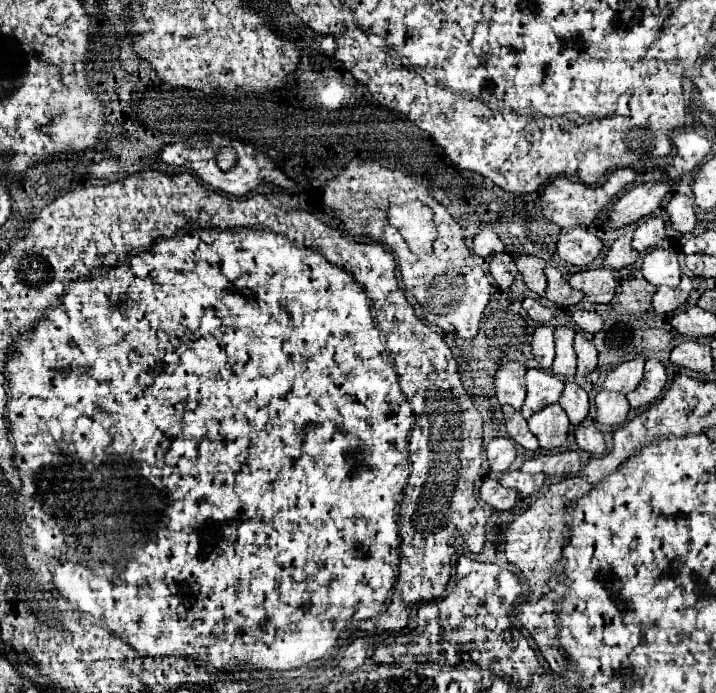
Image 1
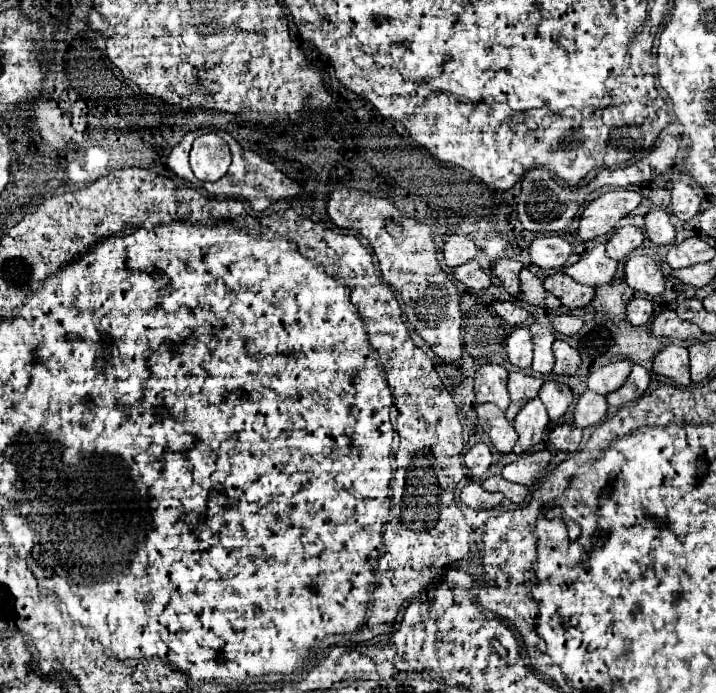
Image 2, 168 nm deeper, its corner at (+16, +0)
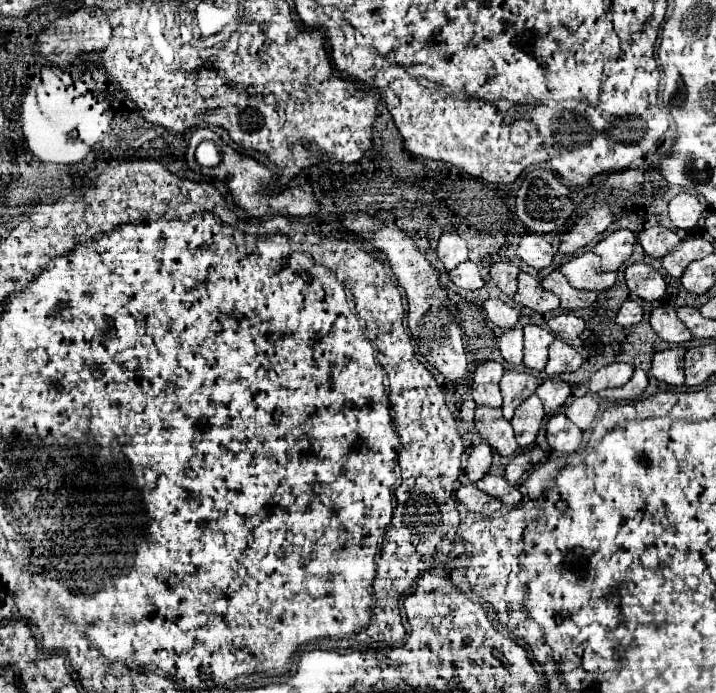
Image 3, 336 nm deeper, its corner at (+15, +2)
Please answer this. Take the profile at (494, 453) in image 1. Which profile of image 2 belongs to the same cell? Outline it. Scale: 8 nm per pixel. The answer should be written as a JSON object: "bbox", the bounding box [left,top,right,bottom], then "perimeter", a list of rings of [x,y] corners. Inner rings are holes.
{"bbox":[464,443,492,477],"perimeter":[[[484,443],[470,447],[464,455],[464,465],[472,471],[474,477],[482,477],[488,471],[490,463],[492,463],[492,453],[490,453],[488,445],[484,445]]]}

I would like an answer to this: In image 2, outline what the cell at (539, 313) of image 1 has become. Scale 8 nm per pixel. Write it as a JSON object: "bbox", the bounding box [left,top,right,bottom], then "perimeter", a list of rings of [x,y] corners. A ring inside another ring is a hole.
{"bbox":[494,301,530,325],"perimeter":[[[496,301],[494,311],[498,317],[502,317],[508,325],[524,325],[530,319],[530,313],[522,307],[518,307],[512,301]]]}

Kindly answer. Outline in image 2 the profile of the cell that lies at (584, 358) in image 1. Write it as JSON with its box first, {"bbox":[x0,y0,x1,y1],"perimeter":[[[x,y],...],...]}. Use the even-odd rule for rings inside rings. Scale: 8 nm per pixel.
{"bbox":[552,339,582,375],"perimeter":[[[556,339],[552,345],[552,351],[556,357],[556,365],[552,369],[554,375],[574,375],[578,371],[582,361],[580,361],[580,353],[574,347],[570,347],[562,339]]]}

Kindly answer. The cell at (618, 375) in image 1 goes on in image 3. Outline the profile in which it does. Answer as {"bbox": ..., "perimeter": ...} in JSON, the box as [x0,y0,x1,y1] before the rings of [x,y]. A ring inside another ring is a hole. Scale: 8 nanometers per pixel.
{"bbox":[589,363,633,393],"perimeter":[[[611,363],[607,367],[601,367],[589,381],[591,391],[599,393],[607,387],[621,387],[625,385],[633,375],[633,365],[631,363]]]}

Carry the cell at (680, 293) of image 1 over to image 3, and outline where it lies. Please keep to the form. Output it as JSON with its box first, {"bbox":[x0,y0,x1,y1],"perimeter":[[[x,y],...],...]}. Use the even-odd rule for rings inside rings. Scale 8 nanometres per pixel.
{"bbox":[615,301,643,327],"perimeter":[[[625,301],[615,317],[615,323],[621,327],[631,327],[637,325],[641,319],[643,319],[643,307],[637,301]]]}

